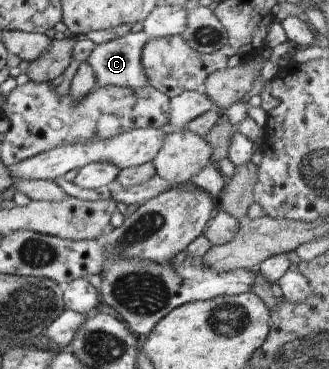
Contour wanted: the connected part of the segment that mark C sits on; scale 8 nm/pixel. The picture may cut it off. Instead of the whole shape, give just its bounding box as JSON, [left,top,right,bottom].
[87,30,148,87]

